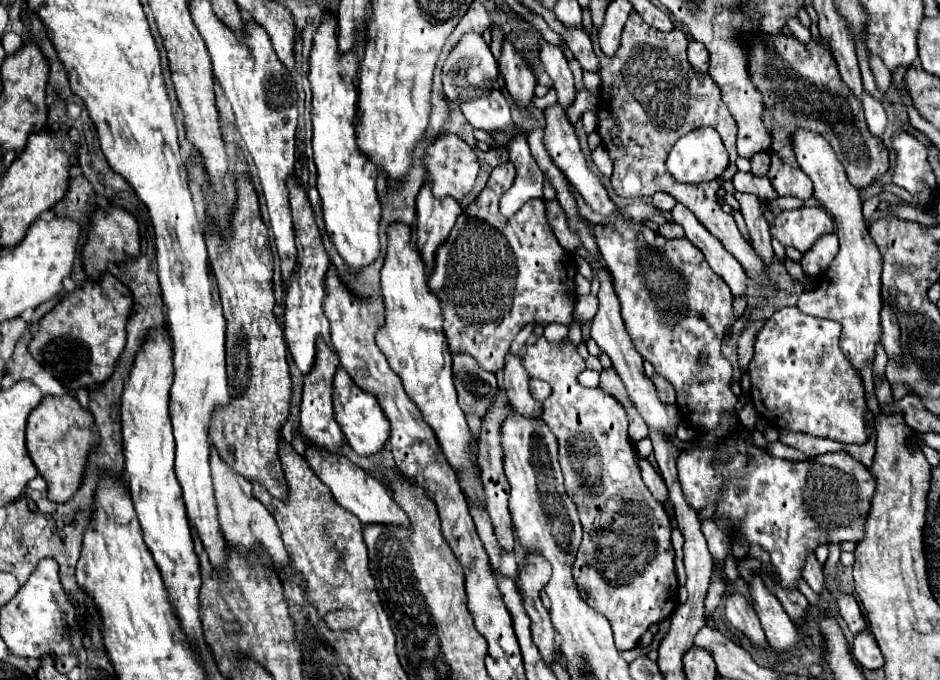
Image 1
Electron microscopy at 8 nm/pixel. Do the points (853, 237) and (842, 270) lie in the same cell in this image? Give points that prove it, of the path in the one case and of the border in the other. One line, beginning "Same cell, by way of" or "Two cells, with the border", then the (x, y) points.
Same cell, by way of (845, 254)

